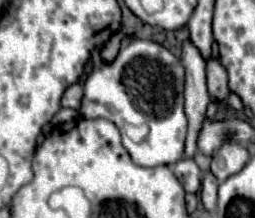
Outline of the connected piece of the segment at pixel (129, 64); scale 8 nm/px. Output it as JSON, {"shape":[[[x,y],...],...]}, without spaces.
{"shape":[[[133,39],[129,45],[121,47],[115,61],[103,63],[87,75],[83,83],[79,115],[83,119],[105,117],[117,127],[123,127],[123,123],[147,125],[149,135],[141,143],[123,137],[123,145],[129,151],[131,159],[143,167],[175,165],[179,159],[183,159],[183,143],[187,133],[183,89],[185,69],[181,61],[155,41]]]}

